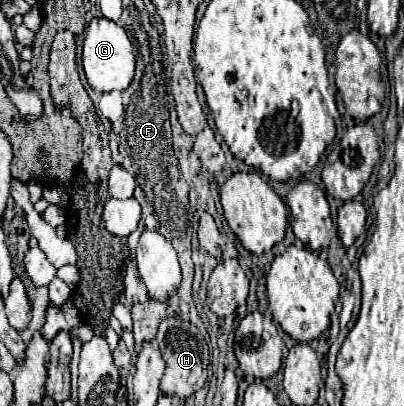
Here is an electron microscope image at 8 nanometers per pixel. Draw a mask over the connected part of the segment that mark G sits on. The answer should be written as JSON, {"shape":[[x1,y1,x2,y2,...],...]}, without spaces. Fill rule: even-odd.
{"shape":[[94,17,86,29,86,39,84,39,84,49,82,49,82,65,86,79,94,91,108,93,108,91,122,91,130,85,134,77,134,47,126,35,126,31,104,17]]}

